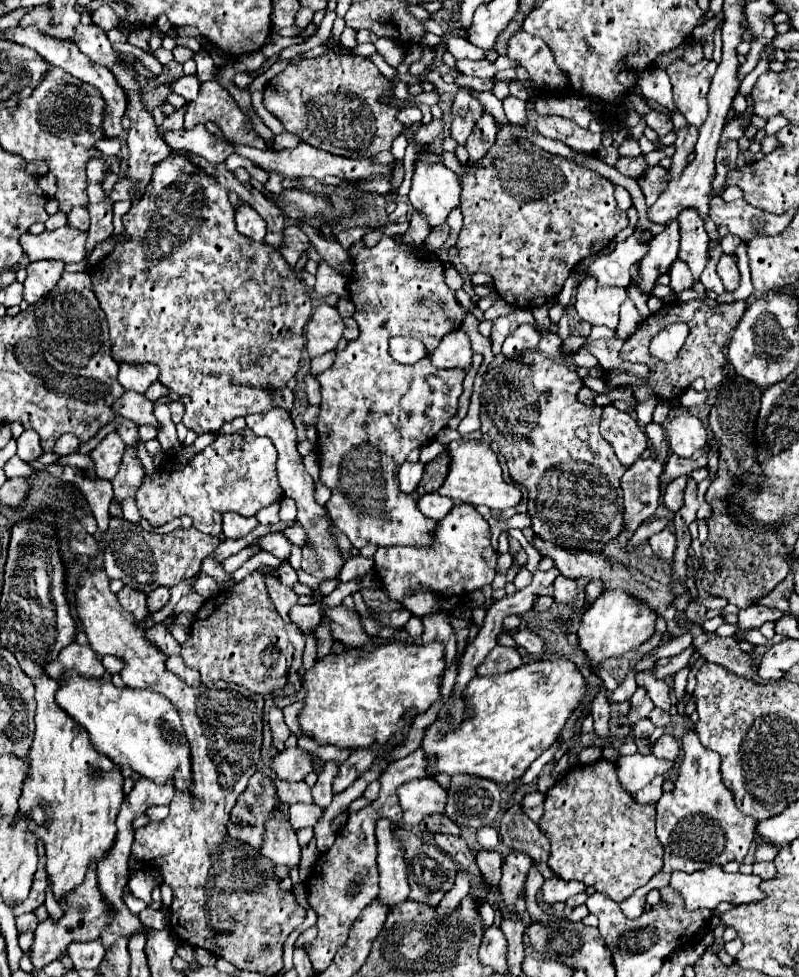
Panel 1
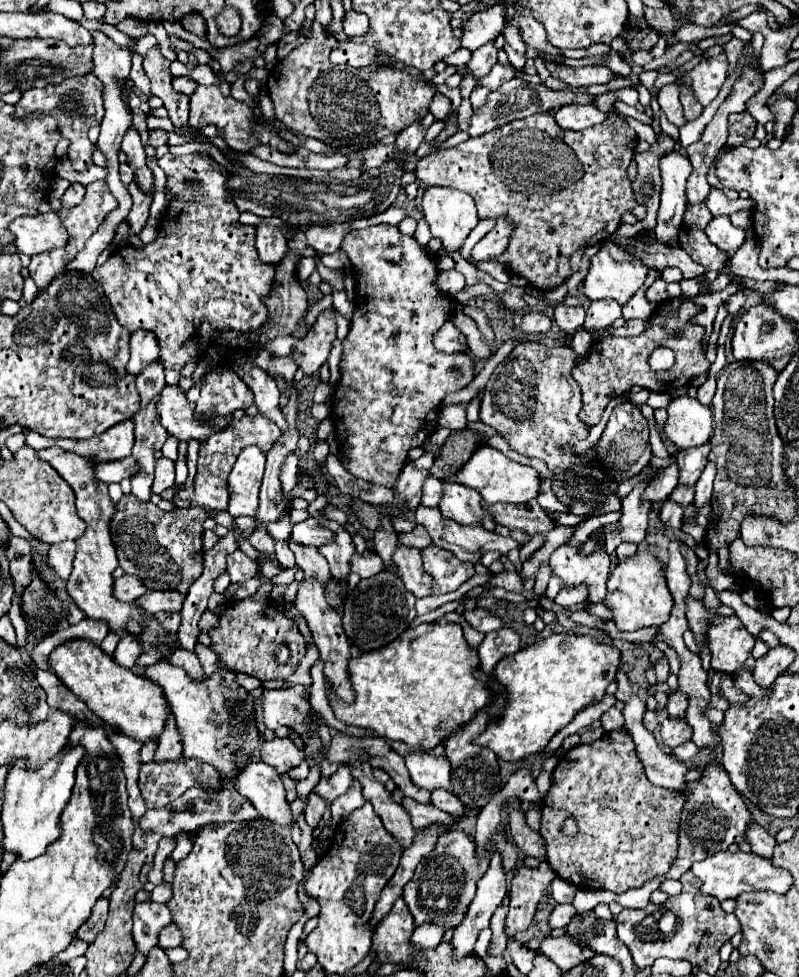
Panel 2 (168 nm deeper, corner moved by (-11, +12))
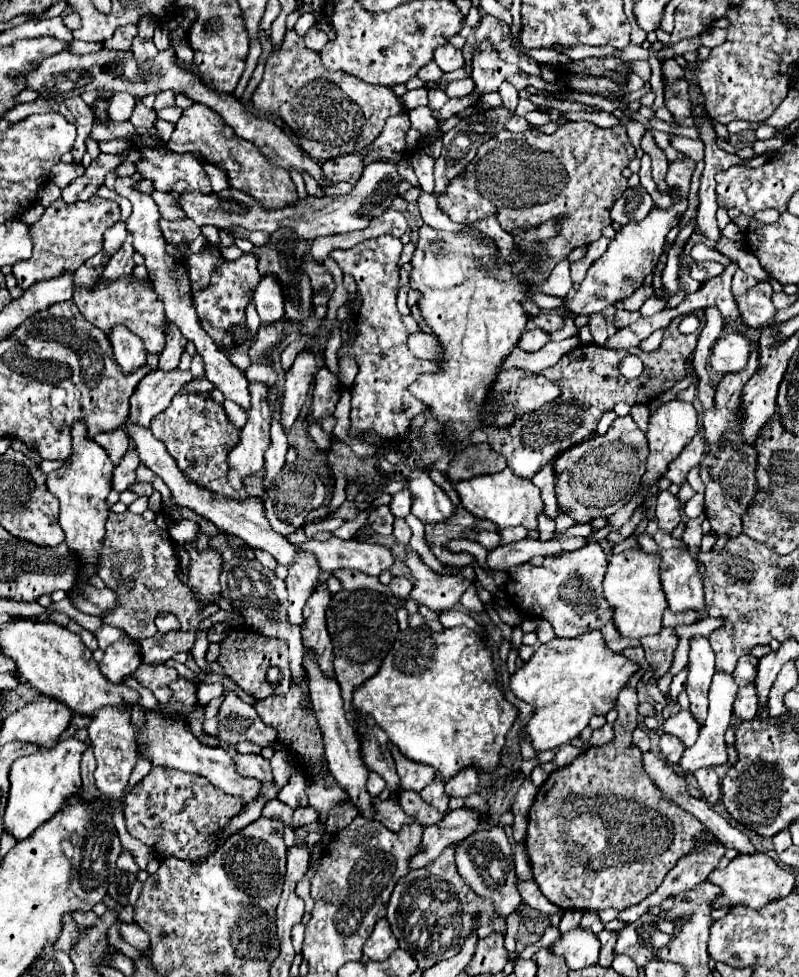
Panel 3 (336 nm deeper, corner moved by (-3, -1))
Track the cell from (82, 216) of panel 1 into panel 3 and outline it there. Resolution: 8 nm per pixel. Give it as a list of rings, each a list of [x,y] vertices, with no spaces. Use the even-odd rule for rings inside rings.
[[[91,196],[85,202],[65,204],[63,200],[55,200],[51,206],[45,208],[43,216],[29,226],[29,236],[33,242],[33,256],[29,260],[21,260],[13,264],[13,274],[17,284],[27,290],[29,286],[59,278],[63,272],[77,270],[85,260],[89,260],[101,244],[103,248],[103,234],[119,220],[119,206],[117,202],[103,200],[99,196]]]

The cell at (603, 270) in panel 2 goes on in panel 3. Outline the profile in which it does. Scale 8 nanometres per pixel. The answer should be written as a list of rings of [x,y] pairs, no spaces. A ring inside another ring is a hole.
[[[685,158],[685,160],[675,160],[669,164],[669,172],[667,172],[667,188],[669,192],[677,194],[677,202],[673,202],[671,208],[663,210],[663,208],[653,208],[643,220],[631,220],[627,222],[625,226],[621,226],[615,234],[615,238],[609,242],[609,248],[607,252],[595,260],[587,274],[585,274],[585,280],[581,282],[581,286],[577,288],[577,294],[573,298],[551,298],[547,294],[535,294],[533,296],[533,302],[539,306],[539,308],[545,308],[545,310],[551,310],[551,308],[567,308],[569,312],[573,312],[575,316],[579,314],[595,314],[595,312],[601,312],[603,308],[615,304],[617,300],[623,300],[627,296],[631,296],[635,292],[635,284],[633,284],[633,278],[645,278],[657,264],[661,252],[663,252],[663,246],[665,246],[665,236],[671,228],[675,228],[685,210],[687,210],[687,194],[689,194],[689,180],[691,180],[691,174],[695,170],[695,162]]]

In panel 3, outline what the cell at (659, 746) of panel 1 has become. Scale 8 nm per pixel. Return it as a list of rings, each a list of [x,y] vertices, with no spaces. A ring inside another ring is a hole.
[[[671,734],[661,736],[661,754],[669,764],[677,764],[683,750],[685,750],[685,746],[683,746],[683,742],[679,738],[675,738]]]

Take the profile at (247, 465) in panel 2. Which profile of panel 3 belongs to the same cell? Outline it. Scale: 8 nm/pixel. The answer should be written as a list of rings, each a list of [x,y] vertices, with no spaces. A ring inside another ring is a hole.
[[[249,382],[249,394],[251,406],[245,410],[247,422],[241,428],[241,440],[227,456],[231,460],[231,484],[235,488],[243,484],[243,476],[251,476],[251,472],[263,468],[263,454],[269,446],[271,410],[267,404],[267,384]]]

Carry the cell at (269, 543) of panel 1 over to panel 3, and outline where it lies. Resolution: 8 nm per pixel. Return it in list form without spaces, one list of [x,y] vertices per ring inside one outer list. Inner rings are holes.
[[[311,538],[299,548],[315,552],[319,560],[321,570],[314,591],[325,584],[330,574],[337,568],[353,568],[369,576],[379,576],[381,572],[389,570],[395,562],[391,548],[375,542],[357,542],[357,540],[345,542],[339,538],[317,542]]]

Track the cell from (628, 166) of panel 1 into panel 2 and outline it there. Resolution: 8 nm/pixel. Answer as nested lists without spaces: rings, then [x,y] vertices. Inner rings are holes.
[[[661,133],[657,141],[649,147],[649,151],[635,153],[637,161],[637,179],[633,181],[633,193],[637,203],[647,205],[647,217],[639,221],[637,225],[621,225],[617,229],[619,235],[637,235],[643,227],[653,229],[657,223],[657,211],[659,211],[659,195],[661,195],[661,175],[659,175],[659,159],[667,155],[667,151],[675,149],[675,141]]]

